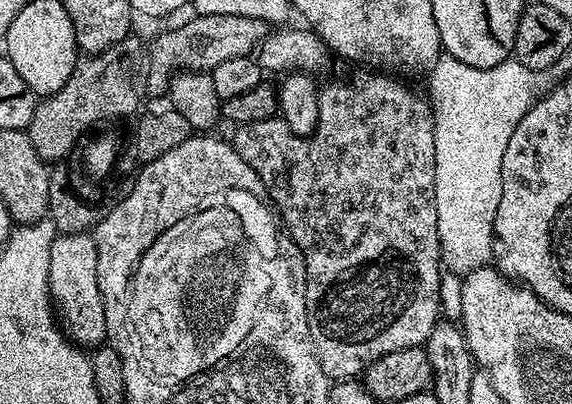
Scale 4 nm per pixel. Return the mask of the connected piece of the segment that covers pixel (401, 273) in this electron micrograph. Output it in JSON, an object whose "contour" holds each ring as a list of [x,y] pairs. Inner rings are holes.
{"contour":[[[361,70],[350,84],[329,84],[326,88],[322,87],[318,98],[318,126],[312,136],[296,136],[288,129],[287,122],[280,118],[242,124],[234,131],[237,133],[231,136],[233,149],[237,151],[239,158],[243,158],[243,162],[247,162],[247,166],[251,166],[251,170],[255,170],[255,174],[261,176],[268,199],[284,231],[297,243],[305,256],[305,297],[313,349],[317,351],[319,366],[323,366],[333,382],[360,377],[375,361],[395,350],[422,347],[443,316],[440,300],[443,265],[439,230],[436,228],[433,109],[424,95],[416,96],[407,85],[400,82],[405,83],[389,74]]]}

